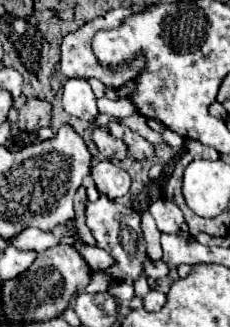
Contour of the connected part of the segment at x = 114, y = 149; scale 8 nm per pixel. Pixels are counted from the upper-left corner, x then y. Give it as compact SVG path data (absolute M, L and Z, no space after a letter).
M95 129L91 133L91 141L95 143L97 151L109 161L123 161L127 157L125 143L121 139L111 137L109 131L105 131L105 129Z

